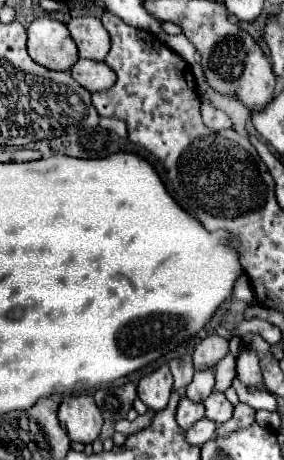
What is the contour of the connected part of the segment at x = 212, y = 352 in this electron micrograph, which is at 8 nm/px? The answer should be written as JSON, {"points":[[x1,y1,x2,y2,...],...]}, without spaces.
{"points":[[210,335,206,337,192,355,194,367,196,369,206,369,206,367,216,367,216,363,220,359,224,359,228,353,228,341,218,337,218,335]]}

